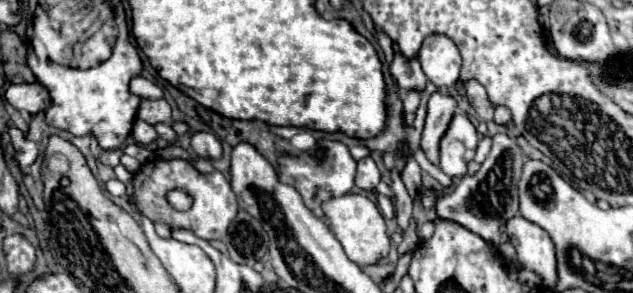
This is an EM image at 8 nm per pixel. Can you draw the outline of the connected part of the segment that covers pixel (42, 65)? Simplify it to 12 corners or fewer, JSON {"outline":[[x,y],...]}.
{"outline":[[124,16],[114,52],[96,68],[66,68],[28,46],[50,92],[46,122],[126,144],[140,104],[128,82],[142,62]]}

